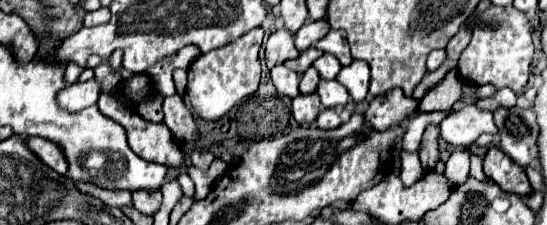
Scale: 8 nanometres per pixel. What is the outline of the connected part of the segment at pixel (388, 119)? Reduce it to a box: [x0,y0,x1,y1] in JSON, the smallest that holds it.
[365,88,419,130]

